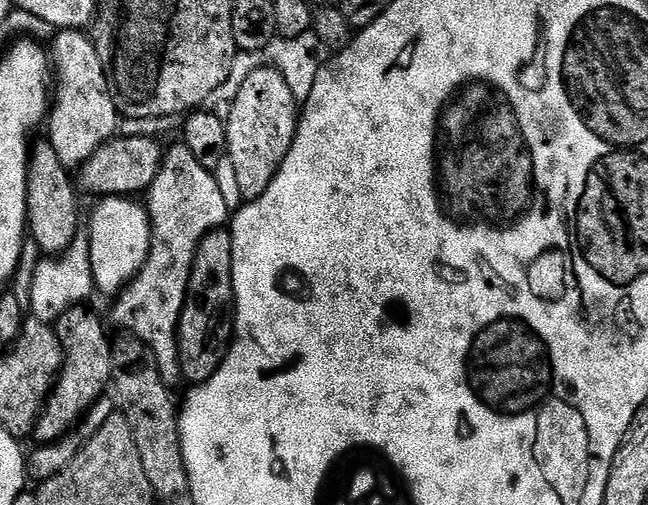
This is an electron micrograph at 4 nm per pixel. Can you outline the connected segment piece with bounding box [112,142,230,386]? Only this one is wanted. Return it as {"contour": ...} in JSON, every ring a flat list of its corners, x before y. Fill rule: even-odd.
{"contour":[[176,142,172,149,169,147,165,151,164,165,160,167,158,178,154,178,146,193,146,209,148,221,152,223,152,245,138,275,125,284,115,297,116,305,112,308,112,320,121,328,119,330,121,333,136,336,143,344,150,346,165,384,175,386,182,380,178,354,178,322,190,286,190,270,194,266,194,254,198,250,198,242,202,242,207,232,223,228,229,223,230,211,225,199,222,198,218,182,215,181,214,172,208,172,206,166,201,166,183,142]]}

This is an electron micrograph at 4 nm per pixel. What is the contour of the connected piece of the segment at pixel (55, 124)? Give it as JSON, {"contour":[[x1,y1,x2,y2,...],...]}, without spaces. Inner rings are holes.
{"contour":[[65,28,57,31,50,47,50,68,54,73,54,99,46,120,47,140,52,143,65,168,79,169,106,141,117,135,118,113,108,93,108,79,98,58,96,45,83,31]]}

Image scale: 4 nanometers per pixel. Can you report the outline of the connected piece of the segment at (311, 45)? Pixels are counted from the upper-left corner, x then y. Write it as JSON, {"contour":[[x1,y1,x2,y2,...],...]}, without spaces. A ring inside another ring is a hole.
{"contour":[[313,31,302,34,298,38,274,39,270,42,270,46,264,48,263,52,237,51,234,66,230,66,230,74,226,78,226,82,222,82,222,86,218,86,218,90,214,90,214,94,210,94,207,103,212,106,216,106,215,104,231,105,242,82,246,82,246,78,251,72,265,67,265,65,276,68,278,74,282,74,282,78,286,78,286,86,290,86,290,94,294,94,297,102,306,101,310,98,310,90,314,90,318,70,322,70,325,63,326,49]]}

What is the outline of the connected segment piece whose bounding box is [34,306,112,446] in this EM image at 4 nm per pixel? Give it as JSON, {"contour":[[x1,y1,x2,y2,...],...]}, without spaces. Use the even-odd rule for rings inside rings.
{"contour":[[88,306,67,309,55,320,54,327,64,351,64,365,36,421,34,440,40,446,53,444,69,435,88,415,93,404,109,391,112,382,112,344,104,333,103,322]]}

